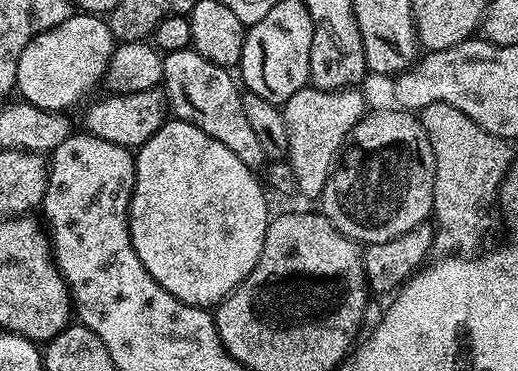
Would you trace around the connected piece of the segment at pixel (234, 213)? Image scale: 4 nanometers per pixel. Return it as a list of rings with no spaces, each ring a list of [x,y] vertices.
[[[176,117],[170,118],[142,147],[136,148],[135,158],[137,172],[135,173],[133,197],[129,201],[129,232],[139,261],[143,261],[147,273],[151,273],[151,277],[155,277],[155,281],[159,281],[159,285],[163,285],[167,293],[179,297],[184,303],[193,304],[194,307],[212,308],[221,300],[226,299],[249,276],[251,269],[255,269],[259,261],[259,253],[263,253],[263,241],[269,228],[271,210],[269,211],[269,203],[265,200],[266,188],[262,180],[260,178],[257,180],[253,176],[256,175],[254,168],[243,165],[243,161],[239,161],[239,157],[235,157],[235,153],[231,153],[227,145],[219,145],[219,141],[215,141],[215,137],[207,137],[203,129]]]

